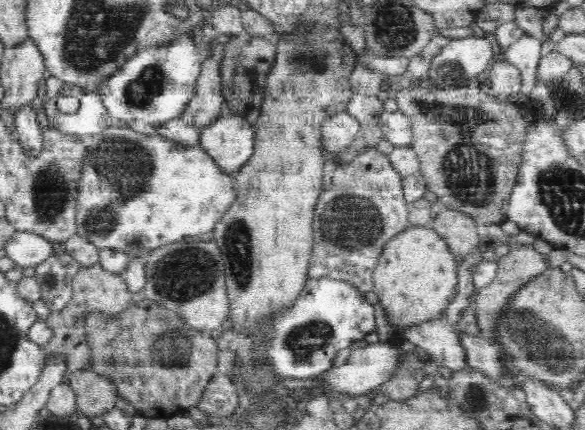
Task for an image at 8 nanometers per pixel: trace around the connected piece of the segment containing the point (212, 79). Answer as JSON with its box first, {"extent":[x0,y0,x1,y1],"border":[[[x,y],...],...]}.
{"extent":[181,41,224,128],"border":[[[213,41],[211,44],[211,56],[201,65],[196,95],[181,115],[186,123],[200,128],[208,127],[222,117],[220,113],[222,113],[222,103],[224,103],[220,72],[218,72],[222,45],[213,43]]]}

